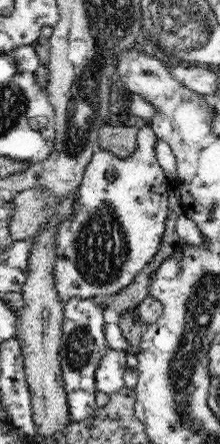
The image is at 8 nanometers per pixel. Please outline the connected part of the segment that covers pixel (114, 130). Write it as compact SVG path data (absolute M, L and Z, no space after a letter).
M104 124L97 133L97 148L109 150L113 155L126 158L131 156L137 147L136 137L138 129L136 127L126 127L125 125Z

